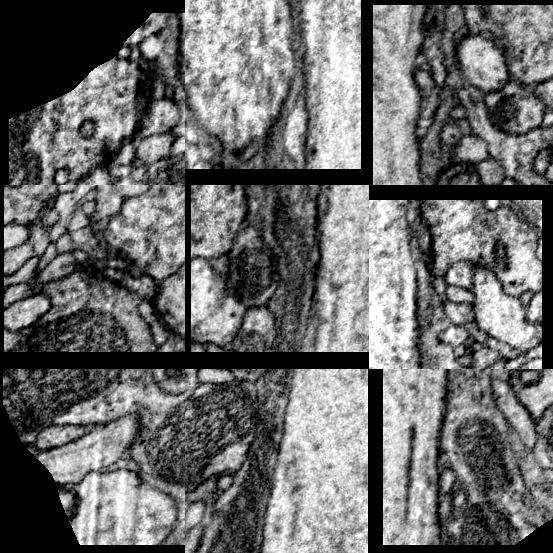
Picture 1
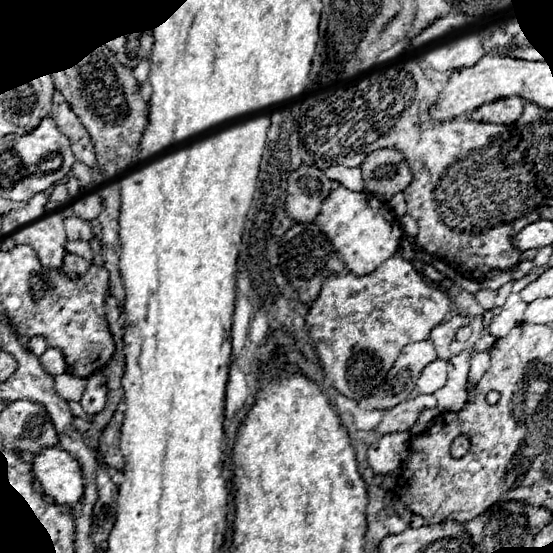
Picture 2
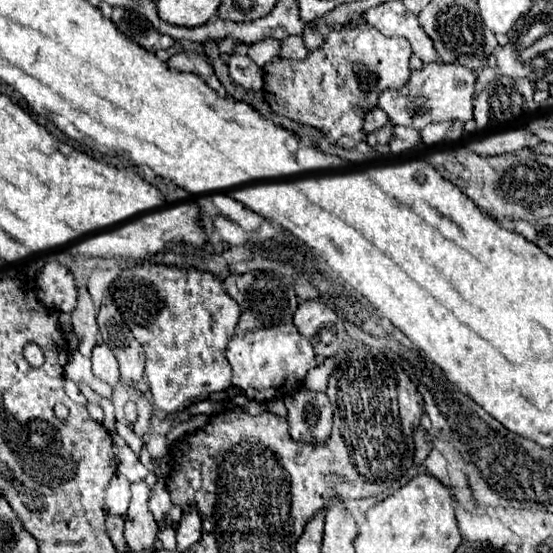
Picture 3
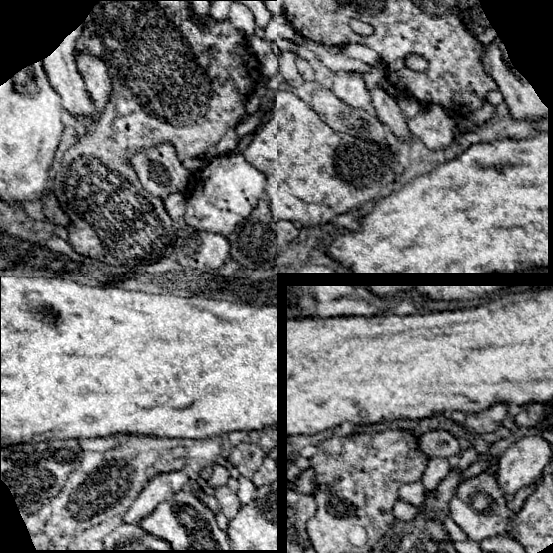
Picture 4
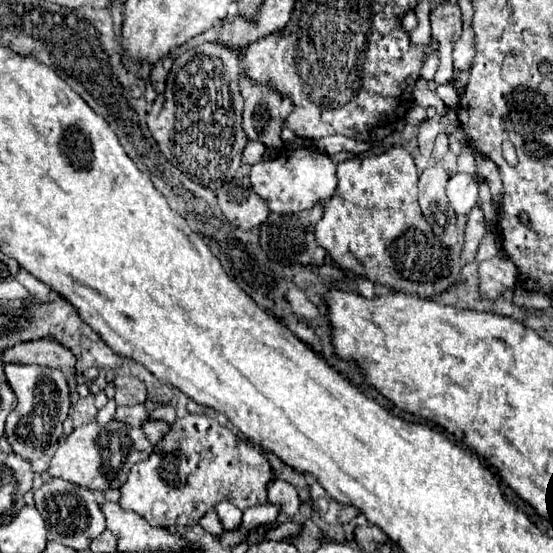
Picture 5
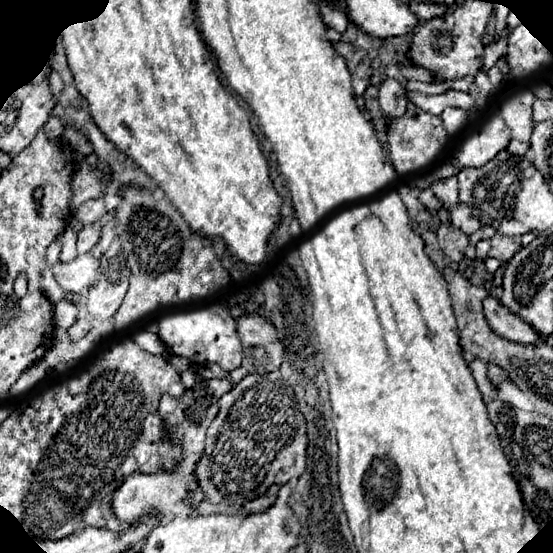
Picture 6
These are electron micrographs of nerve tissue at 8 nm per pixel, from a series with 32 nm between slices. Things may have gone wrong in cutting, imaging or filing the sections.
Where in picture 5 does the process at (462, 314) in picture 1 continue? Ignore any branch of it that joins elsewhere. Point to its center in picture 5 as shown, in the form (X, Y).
(134, 414)

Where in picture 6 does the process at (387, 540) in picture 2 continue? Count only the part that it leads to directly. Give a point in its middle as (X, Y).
(9, 119)

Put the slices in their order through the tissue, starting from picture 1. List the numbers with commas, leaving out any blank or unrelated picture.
1, 2, 3, 4, 5, 6

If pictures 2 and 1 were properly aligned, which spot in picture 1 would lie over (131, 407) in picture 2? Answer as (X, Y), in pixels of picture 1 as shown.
(410, 132)

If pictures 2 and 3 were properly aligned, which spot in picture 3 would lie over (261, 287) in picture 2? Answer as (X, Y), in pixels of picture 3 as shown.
(257, 243)

